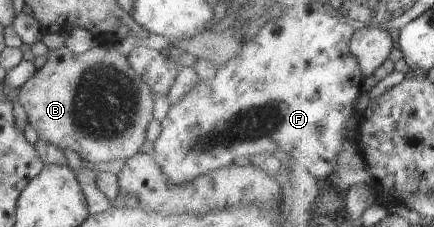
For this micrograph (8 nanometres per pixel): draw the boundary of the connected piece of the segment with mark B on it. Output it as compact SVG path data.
M103 45L94 46L92 49L82 52L80 55L73 54L67 47L59 47L55 50L48 50L46 52L45 62L39 69L35 69L33 76L28 78L18 88L18 101L20 102L26 114L26 120L34 128L38 138L43 139L53 146L57 146L60 150L67 147L77 153L81 159L88 160L93 164L98 162L107 162L108 160L115 160L121 158L125 160L133 156L143 143L146 143L145 128L149 121L153 119L151 115L151 108L153 108L153 94L151 89L141 80L140 76L129 66L126 56L122 55L114 47L107 47Z

